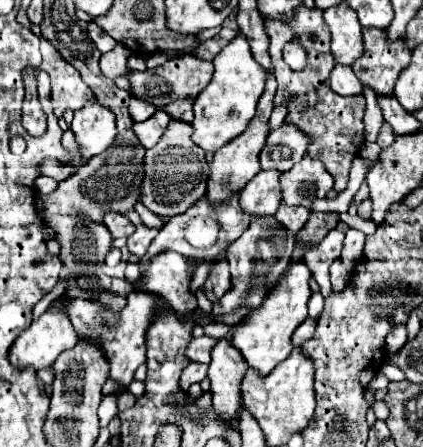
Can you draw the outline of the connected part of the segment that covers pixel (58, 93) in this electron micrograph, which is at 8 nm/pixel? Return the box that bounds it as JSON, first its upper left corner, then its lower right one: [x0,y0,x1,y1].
[41,37,95,117]

